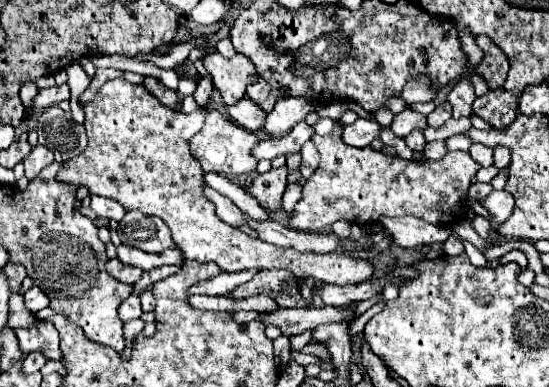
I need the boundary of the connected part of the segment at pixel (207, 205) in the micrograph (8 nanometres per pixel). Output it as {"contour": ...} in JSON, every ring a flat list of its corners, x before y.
{"contour":[[125,79,107,81,93,101,79,105,85,111,89,145,81,155,62,164,56,179,83,185,93,195,115,199,127,211,139,209,147,215,161,217,169,225,173,241,185,259,201,263,215,261,223,271,285,269,301,281,311,277,335,285,361,283,371,277,373,267,369,261,351,259,347,253,297,253,297,249,281,249,217,217,215,205,203,195,203,169,189,153,189,139,205,125,205,109,185,115,165,107,145,85,127,83]]}

